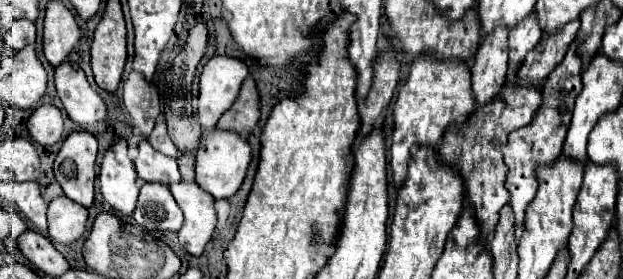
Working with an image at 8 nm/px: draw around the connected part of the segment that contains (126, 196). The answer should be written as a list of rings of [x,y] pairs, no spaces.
[[[118,140],[102,160],[100,190],[104,200],[120,216],[132,216],[138,198],[136,170],[126,152],[126,142]]]

